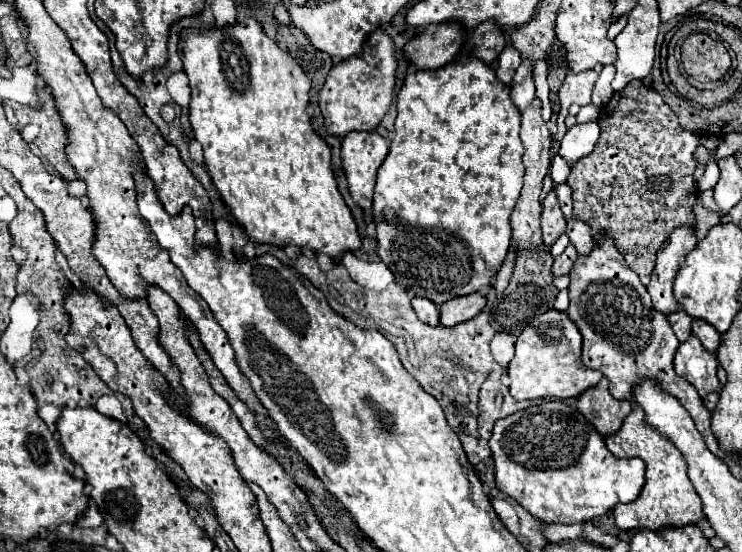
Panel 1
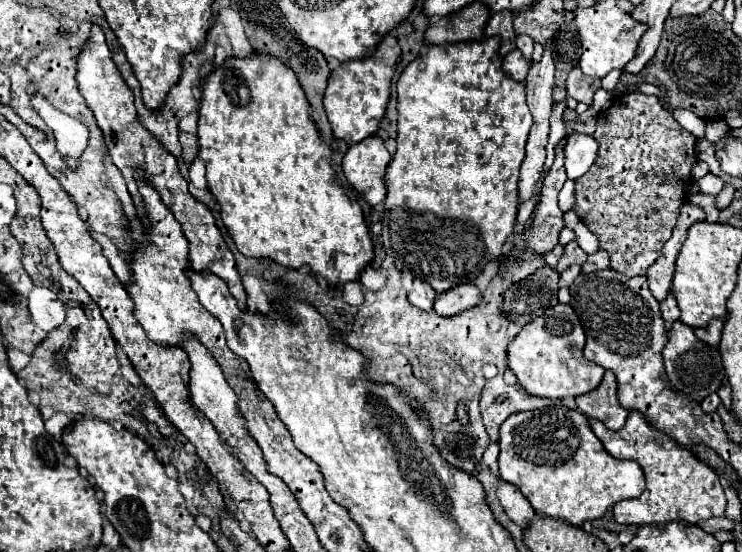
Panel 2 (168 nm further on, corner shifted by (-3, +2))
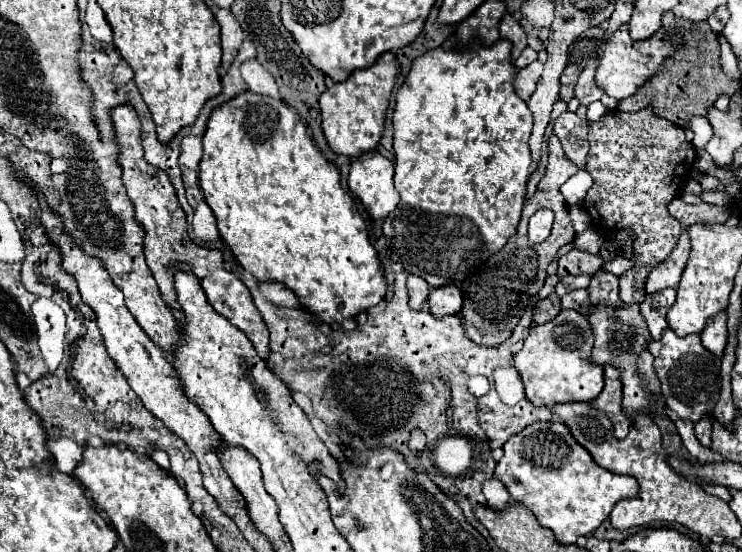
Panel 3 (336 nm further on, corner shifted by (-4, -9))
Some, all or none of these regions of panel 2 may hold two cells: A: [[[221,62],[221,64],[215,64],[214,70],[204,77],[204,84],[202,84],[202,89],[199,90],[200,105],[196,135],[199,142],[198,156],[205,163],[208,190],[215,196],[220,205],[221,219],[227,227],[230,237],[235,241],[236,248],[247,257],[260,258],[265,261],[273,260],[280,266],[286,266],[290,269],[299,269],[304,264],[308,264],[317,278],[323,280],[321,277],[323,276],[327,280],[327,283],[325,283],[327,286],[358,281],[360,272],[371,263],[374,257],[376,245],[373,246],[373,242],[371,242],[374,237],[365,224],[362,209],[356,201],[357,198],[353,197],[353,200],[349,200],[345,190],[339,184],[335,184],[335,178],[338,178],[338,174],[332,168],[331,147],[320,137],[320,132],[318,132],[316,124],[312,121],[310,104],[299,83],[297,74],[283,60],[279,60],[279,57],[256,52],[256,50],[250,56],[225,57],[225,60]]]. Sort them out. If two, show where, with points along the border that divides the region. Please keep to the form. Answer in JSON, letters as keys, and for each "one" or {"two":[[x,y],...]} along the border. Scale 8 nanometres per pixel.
{"A":"one"}

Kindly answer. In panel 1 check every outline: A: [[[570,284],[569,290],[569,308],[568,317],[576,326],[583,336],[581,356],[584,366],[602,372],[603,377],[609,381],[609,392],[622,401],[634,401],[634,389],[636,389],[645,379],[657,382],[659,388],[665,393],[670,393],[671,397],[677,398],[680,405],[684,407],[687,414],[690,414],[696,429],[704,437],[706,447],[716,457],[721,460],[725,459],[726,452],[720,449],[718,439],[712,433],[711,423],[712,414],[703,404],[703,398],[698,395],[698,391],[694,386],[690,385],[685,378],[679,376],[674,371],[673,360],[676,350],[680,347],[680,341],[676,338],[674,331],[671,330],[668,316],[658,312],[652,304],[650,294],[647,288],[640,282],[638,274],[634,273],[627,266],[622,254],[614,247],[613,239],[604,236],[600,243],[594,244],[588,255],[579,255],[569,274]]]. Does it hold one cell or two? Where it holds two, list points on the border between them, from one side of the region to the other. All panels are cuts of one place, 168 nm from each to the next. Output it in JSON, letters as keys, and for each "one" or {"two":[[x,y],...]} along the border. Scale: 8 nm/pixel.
{"A":"one"}

